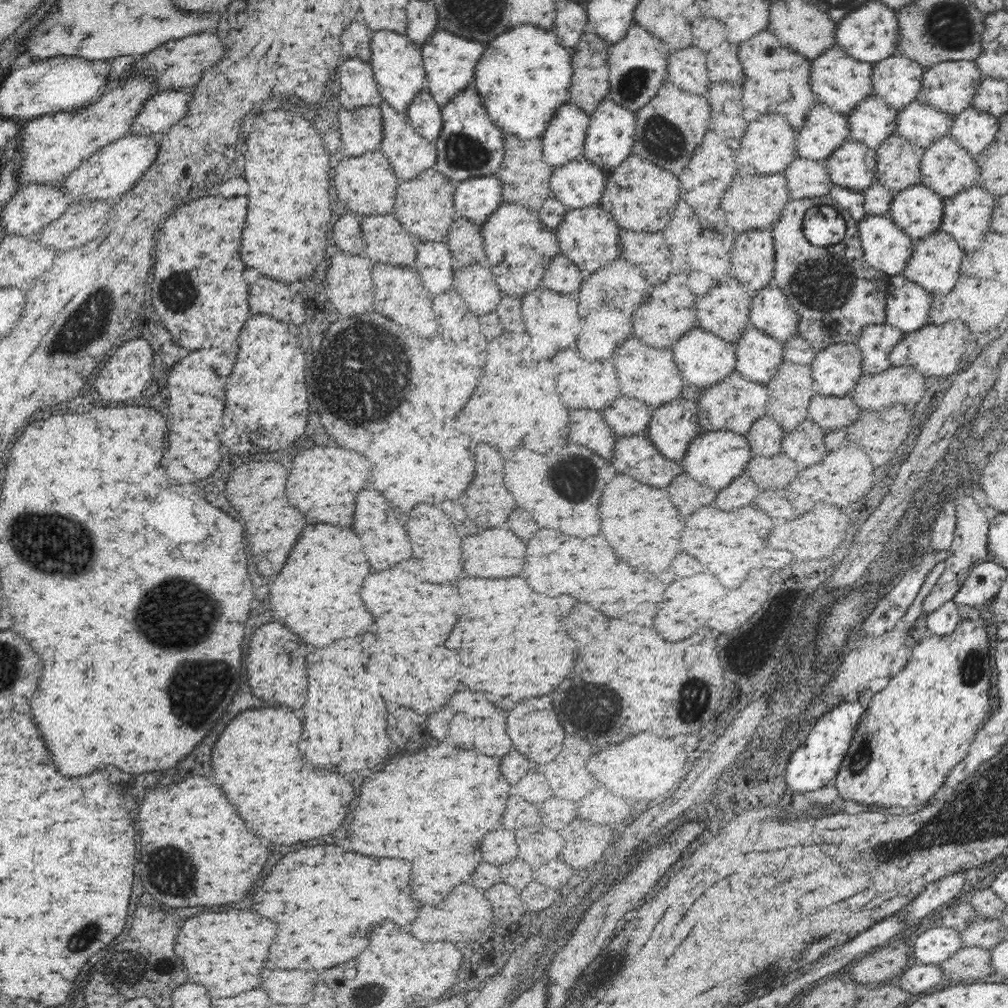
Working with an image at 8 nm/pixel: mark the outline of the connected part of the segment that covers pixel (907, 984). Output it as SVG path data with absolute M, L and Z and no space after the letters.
M911 963L892 983L910 994L922 994L926 990L936 988L940 982L942 982L940 966Z

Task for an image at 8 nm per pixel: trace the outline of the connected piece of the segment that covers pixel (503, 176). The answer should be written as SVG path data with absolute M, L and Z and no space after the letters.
M506 134L504 143L506 156L496 175L503 184L503 202L522 205L536 212L540 211L544 202L552 196L549 182L553 172L551 166L544 168L543 156L538 156L534 154L534 150L530 150L530 146L540 146L540 141L538 139L520 140L512 134Z

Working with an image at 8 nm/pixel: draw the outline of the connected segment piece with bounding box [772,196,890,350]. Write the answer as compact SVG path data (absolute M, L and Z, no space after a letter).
M826 196L806 200L792 200L786 204L780 220L772 228L774 232L774 248L776 248L776 264L774 264L773 284L782 289L788 302L798 313L799 323L797 334L806 339L816 350L821 350L830 345L842 343L854 343L859 332L866 325L880 324L885 322L885 306L887 301L887 288L889 276L870 266L863 258L863 248L860 242L858 223L854 217L846 220L846 236L832 244L832 246L814 246L805 237L803 220L806 211L814 206L830 206L841 210L840 206L834 205L834 201Z

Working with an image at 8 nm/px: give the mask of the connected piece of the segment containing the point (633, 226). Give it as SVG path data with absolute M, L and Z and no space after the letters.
M632 154L618 168L610 170L604 196L600 200L602 208L612 214L612 218L628 230L662 230L674 214L676 198L680 196L680 182L666 170L642 160Z

